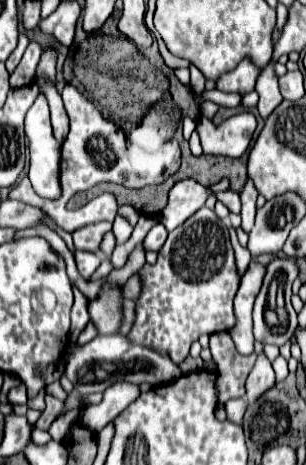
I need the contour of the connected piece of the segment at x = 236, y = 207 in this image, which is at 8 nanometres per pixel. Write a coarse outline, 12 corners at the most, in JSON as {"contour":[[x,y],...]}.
{"contour":[[221,191],[216,198],[227,206],[229,211],[239,214],[241,201],[239,194]]}

